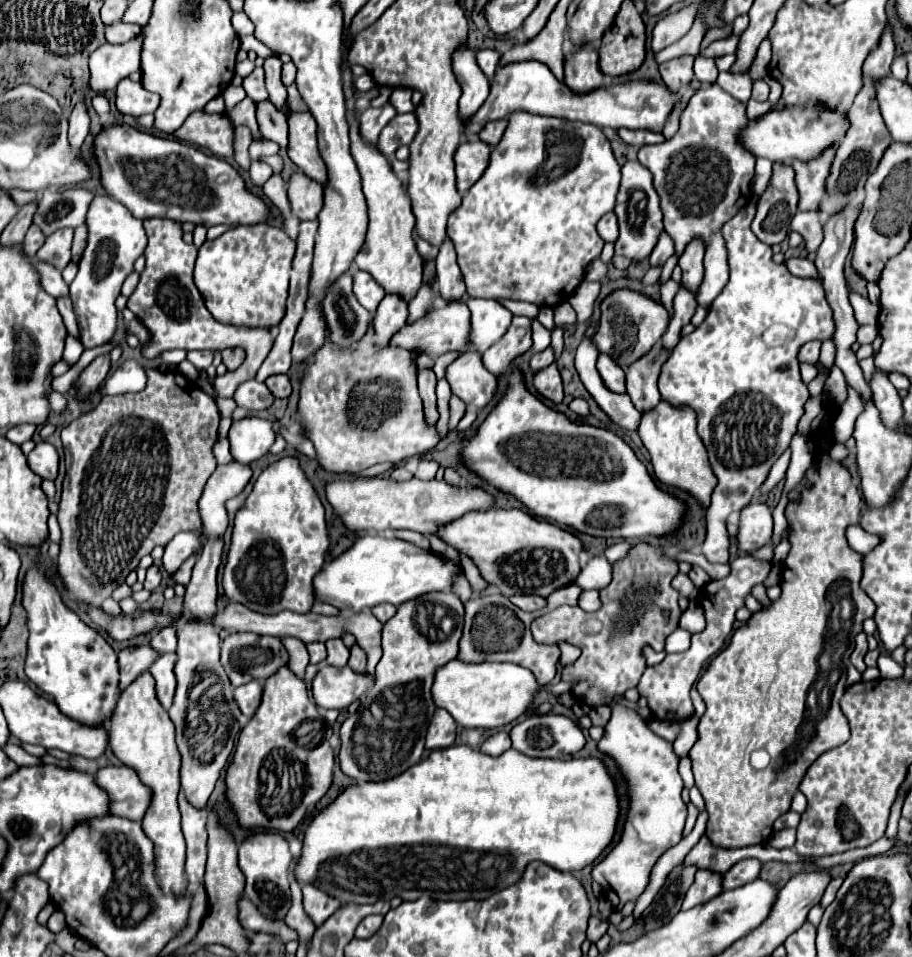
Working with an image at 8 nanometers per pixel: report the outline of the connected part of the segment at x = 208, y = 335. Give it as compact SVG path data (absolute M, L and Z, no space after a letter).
M147 219L143 221L143 227L147 231L149 237L149 245L145 249L145 271L141 273L139 285L133 291L133 295L127 301L127 307L137 315L139 321L143 321L147 325L147 329L151 331L151 343L143 349L143 355L147 359L157 359L161 351L169 351L169 349L227 349L227 347L243 347L247 351L247 359L243 361L243 365L235 371L225 373L221 379L215 381L215 389L219 397L233 397L233 391L249 381L255 379L257 369L261 367L261 363L265 361L265 357L269 355L271 347L273 347L273 339L271 339L271 331L269 329L249 329L249 327L235 327L235 325L223 325L219 321L213 319L213 315L207 311L207 307L203 305L203 297L197 291L195 283L193 283L193 261L197 259L197 247L195 245L187 245L183 241L183 229L181 223L173 223L171 219Z

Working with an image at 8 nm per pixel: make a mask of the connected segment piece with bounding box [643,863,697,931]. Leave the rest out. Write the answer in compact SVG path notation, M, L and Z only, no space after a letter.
M679 863L665 879L663 887L659 889L659 893L655 895L653 903L645 909L643 913L643 921L645 921L645 931L653 931L665 923L669 923L669 919L681 909L683 897L689 889L689 885L693 883L693 875L695 875L697 867L695 865L685 865Z

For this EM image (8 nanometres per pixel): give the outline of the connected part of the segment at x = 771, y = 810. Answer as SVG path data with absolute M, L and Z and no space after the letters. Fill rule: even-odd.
M827 451L821 453L819 457L819 481L803 495L801 503L789 503L787 511L785 511L789 523L791 523L791 535L789 535L789 543L791 548L789 551L789 557L784 563L782 571L781 597L777 601L771 603L769 609L763 609L759 613L753 613L751 621L747 627L741 627L733 633L729 645L717 653L705 673L701 675L699 683L697 683L697 691L699 695L703 697L707 709L705 709L705 715L701 717L701 723L699 723L699 741L693 745L689 757L693 761L693 773L695 773L695 785L699 787L703 799L705 799L705 809L709 813L709 823L707 823L707 837L719 845L719 847L747 847L747 845L759 845L759 843L767 843L767 839L771 837L773 833L773 823L779 815L783 815L785 811L789 811L791 807L791 797L793 793L797 791L807 767L819 757L823 755L825 751L833 749L833 747L839 747L841 743L845 743L849 739L849 725L847 725L847 719L841 715L841 709L839 709L839 699L843 697L845 693L845 681L847 681L847 661L849 661L849 655L855 647L855 635L863 631L861 623L863 619L867 617L873 617L875 613L875 605L873 601L865 595L865 591L859 587L859 581L861 581L861 571L863 571L863 565L861 565L861 555L857 551L853 551L847 541L845 541L845 529L849 525L857 525L859 523L859 517L861 517L861 495L855 487L855 483L851 481L851 475L849 471L839 465L837 461L833 461ZM755 749L765 749L769 755L771 755L771 763L765 767L765 769L753 769L749 765L749 755L755 751Z

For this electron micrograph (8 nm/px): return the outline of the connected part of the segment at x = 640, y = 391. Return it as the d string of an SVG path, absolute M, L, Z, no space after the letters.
M657 343L645 357L627 369L627 393L637 411L645 413L649 409L657 409L657 405L663 401L661 393L657 391L657 379L669 355L671 353Z

